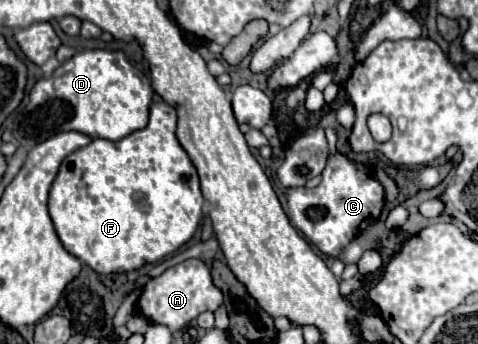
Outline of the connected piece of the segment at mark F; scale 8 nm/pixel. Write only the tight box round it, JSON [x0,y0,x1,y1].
[49,101,205,273]

